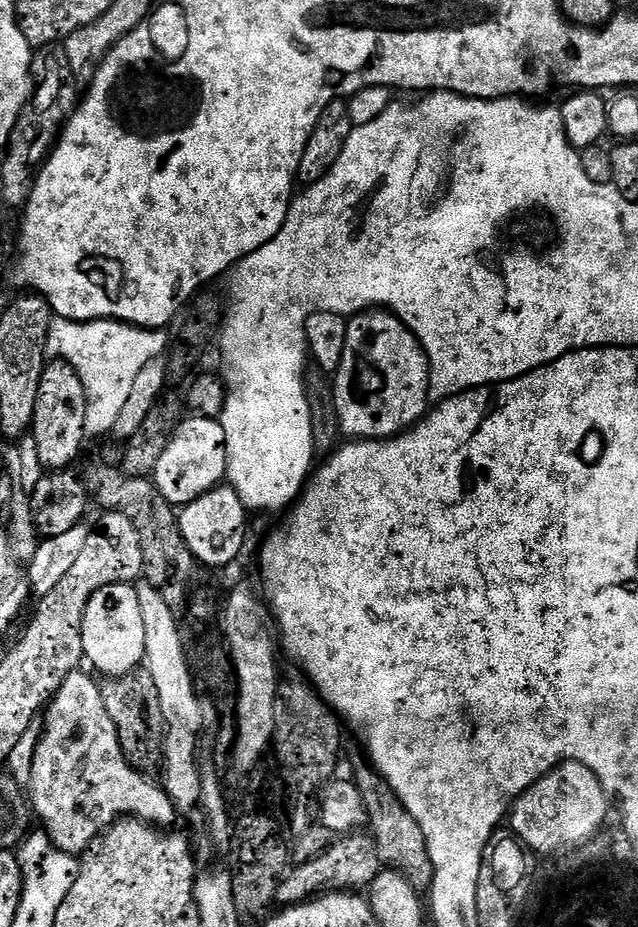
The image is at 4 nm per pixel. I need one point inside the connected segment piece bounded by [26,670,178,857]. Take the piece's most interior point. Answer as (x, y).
(80, 783)

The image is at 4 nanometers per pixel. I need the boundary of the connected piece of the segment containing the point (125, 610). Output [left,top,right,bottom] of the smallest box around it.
[82,584,146,678]

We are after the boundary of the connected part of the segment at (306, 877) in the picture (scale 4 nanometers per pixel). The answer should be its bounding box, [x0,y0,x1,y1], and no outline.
[276,834,382,906]

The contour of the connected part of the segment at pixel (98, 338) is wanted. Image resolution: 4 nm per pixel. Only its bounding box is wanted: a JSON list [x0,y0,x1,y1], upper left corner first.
[48,319,168,433]

